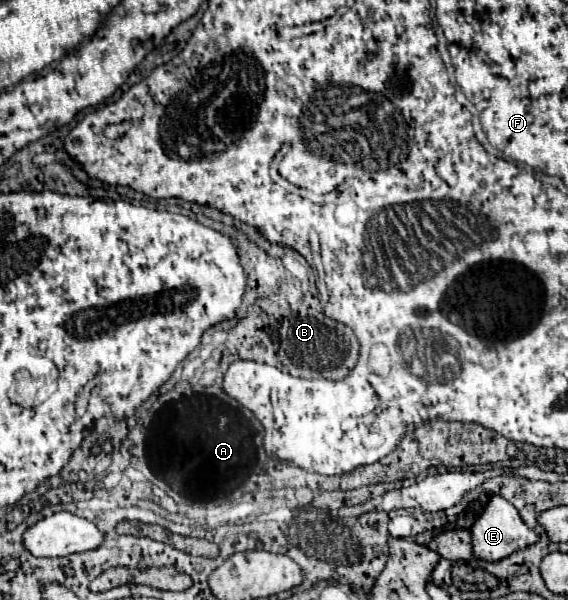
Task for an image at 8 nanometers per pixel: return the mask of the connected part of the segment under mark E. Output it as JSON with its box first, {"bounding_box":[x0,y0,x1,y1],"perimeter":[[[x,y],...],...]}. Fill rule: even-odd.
{"bounding_box":[470,495,540,561],"perimeter":[[[494,495],[490,499],[490,503],[484,509],[484,513],[476,519],[476,523],[472,525],[470,531],[472,531],[474,555],[478,559],[484,559],[484,561],[502,561],[508,555],[512,555],[514,551],[530,547],[530,545],[538,543],[538,539],[540,539],[540,533],[536,533],[532,527],[528,527],[522,521],[518,509],[512,503],[508,503],[506,499],[502,499],[500,495]]]}

